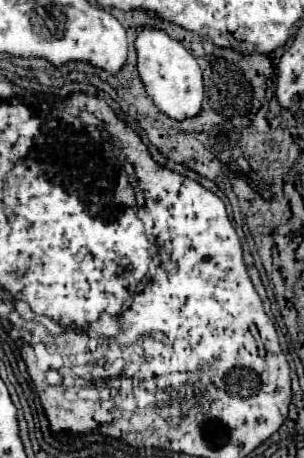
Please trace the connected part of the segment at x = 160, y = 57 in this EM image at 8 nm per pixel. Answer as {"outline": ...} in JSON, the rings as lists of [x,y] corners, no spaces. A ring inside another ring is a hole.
{"outline":[[[144,30],[136,38],[138,52],[138,72],[146,86],[148,96],[154,100],[156,108],[170,116],[172,120],[194,118],[202,112],[204,100],[204,82],[202,70],[196,58],[176,40],[172,40],[164,30]]]}

